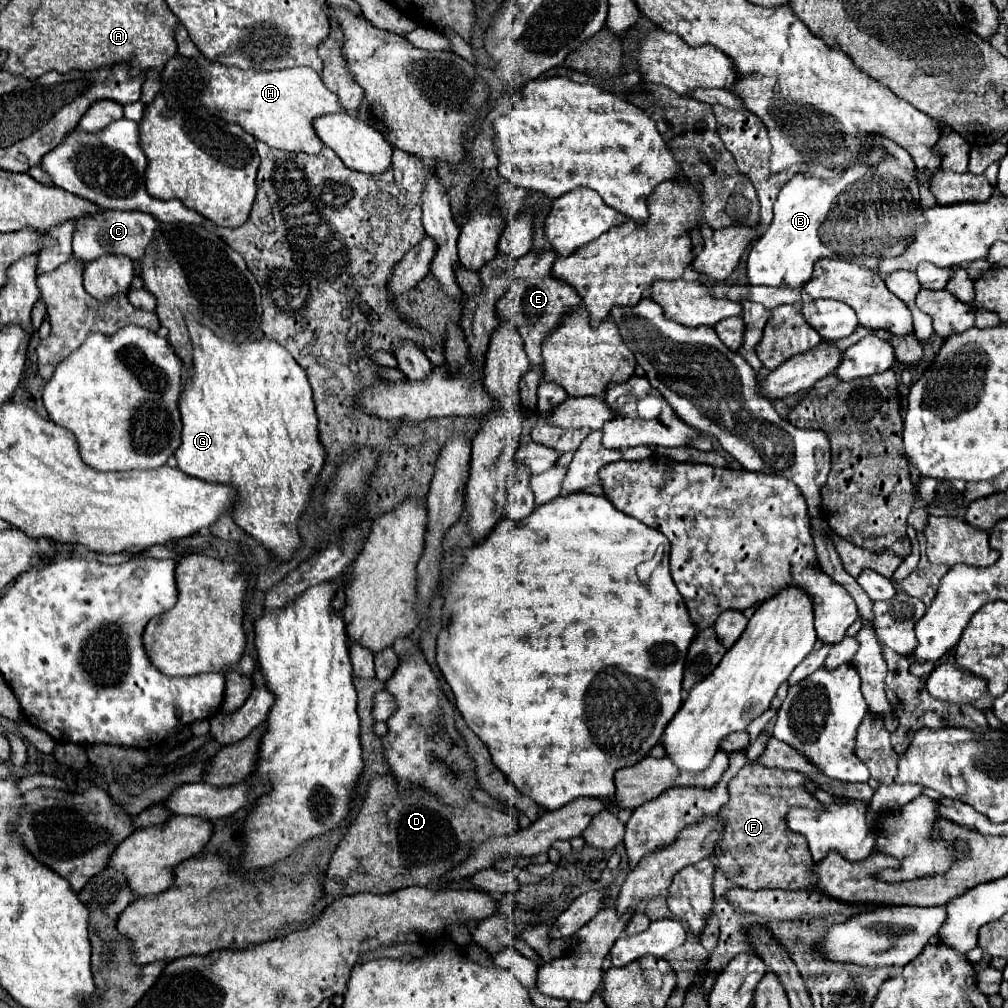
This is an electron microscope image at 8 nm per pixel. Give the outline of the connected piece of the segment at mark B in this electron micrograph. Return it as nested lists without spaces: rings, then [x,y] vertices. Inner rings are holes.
[[[872,135],[872,141],[866,141],[864,147],[860,147],[860,159],[856,159],[852,167],[842,169],[842,167],[810,165],[806,173],[796,173],[782,187],[774,203],[774,219],[768,231],[762,237],[758,237],[752,245],[746,265],[750,285],[802,287],[810,279],[814,263],[824,257],[832,257],[832,259],[840,257],[844,261],[864,265],[870,271],[882,275],[878,271],[880,259],[896,257],[904,253],[904,247],[912,243],[916,231],[926,227],[914,167],[916,165],[912,163],[912,157],[902,147],[898,147],[890,139],[876,139],[876,135]],[[872,143],[880,143],[880,151],[884,151],[880,163],[874,165],[868,163],[868,147],[872,147]]]

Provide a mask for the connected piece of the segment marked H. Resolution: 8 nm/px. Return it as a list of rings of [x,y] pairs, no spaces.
[[[180,55],[172,57],[160,73],[160,95],[166,99],[168,107],[208,107],[212,115],[220,115],[220,119],[240,125],[272,149],[302,153],[320,153],[324,147],[312,129],[312,119],[342,111],[338,97],[326,89],[314,69],[292,67],[280,71],[244,71],[220,61],[210,61],[204,55],[190,59]]]

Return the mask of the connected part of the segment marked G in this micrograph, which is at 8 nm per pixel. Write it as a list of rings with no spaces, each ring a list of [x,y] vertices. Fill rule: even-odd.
[[[186,315],[186,325],[188,325],[188,333],[190,333],[190,343],[192,343],[192,365],[190,365],[190,379],[184,381],[182,385],[182,393],[180,393],[180,415],[182,415],[182,445],[178,447],[178,451],[174,453],[178,459],[178,467],[198,479],[204,481],[212,481],[212,483],[226,483],[236,487],[238,497],[236,497],[236,507],[234,507],[234,521],[246,531],[250,533],[254,539],[258,539],[264,547],[268,547],[276,559],[280,561],[288,561],[292,551],[298,547],[300,543],[300,535],[298,535],[298,519],[304,513],[306,505],[308,505],[308,495],[310,489],[316,483],[316,477],[324,465],[324,457],[326,451],[324,447],[318,443],[318,419],[316,419],[316,411],[314,411],[314,401],[312,401],[312,389],[306,377],[306,371],[296,365],[294,357],[280,345],[276,343],[276,339],[272,337],[264,337],[264,339],[246,339],[244,343],[228,343],[220,337],[216,337],[216,333],[212,333],[208,327],[204,327],[202,323],[198,323],[196,319],[192,319],[192,315]]]

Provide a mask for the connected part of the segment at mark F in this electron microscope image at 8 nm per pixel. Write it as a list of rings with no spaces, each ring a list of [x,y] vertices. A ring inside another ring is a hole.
[[[760,761],[746,763],[736,773],[736,777],[732,777],[732,781],[728,783],[730,801],[720,811],[720,823],[724,825],[724,833],[716,845],[714,859],[712,859],[716,867],[720,867],[722,871],[728,871],[728,879],[732,879],[732,883],[752,891],[777,888],[816,889],[816,875],[812,871],[814,861],[812,861],[812,855],[808,855],[808,845],[804,835],[796,835],[794,831],[788,831],[788,827],[784,827],[784,815],[788,813],[788,807],[824,807],[812,793],[806,791],[804,783],[806,783],[806,777],[802,773],[790,771],[790,769],[766,767]]]

